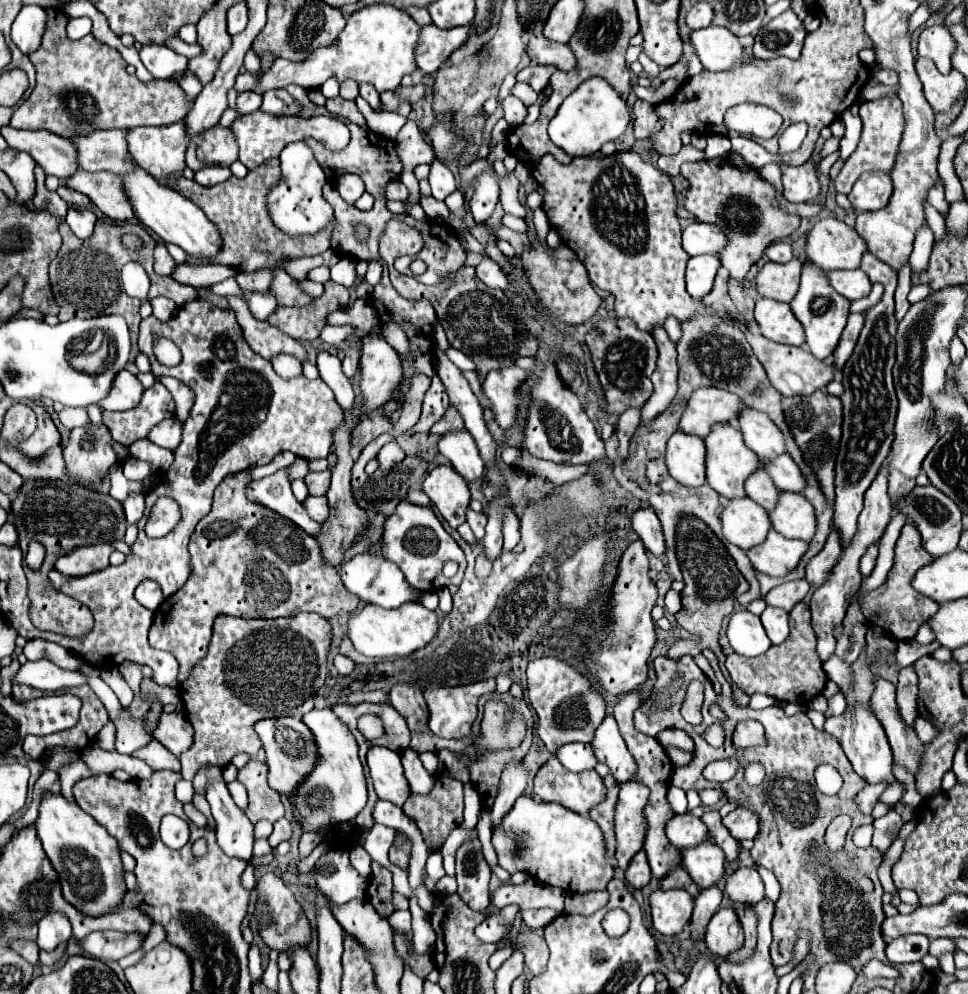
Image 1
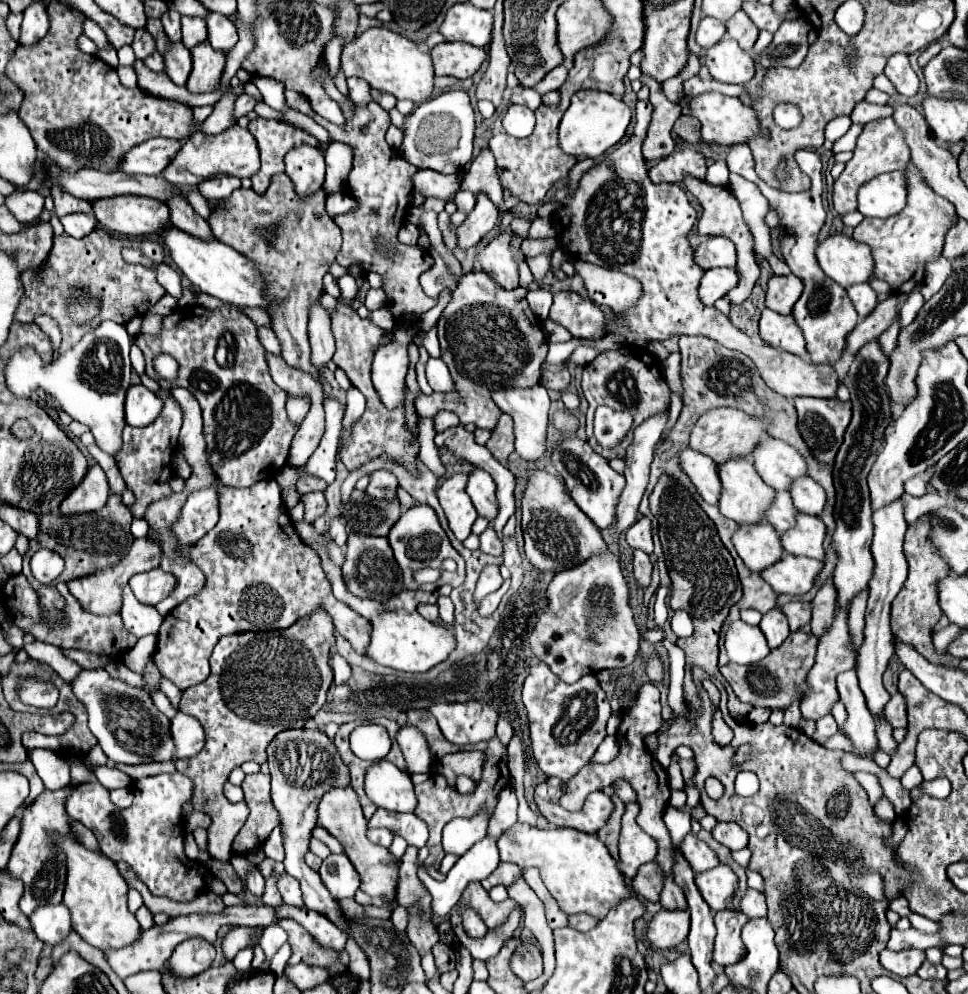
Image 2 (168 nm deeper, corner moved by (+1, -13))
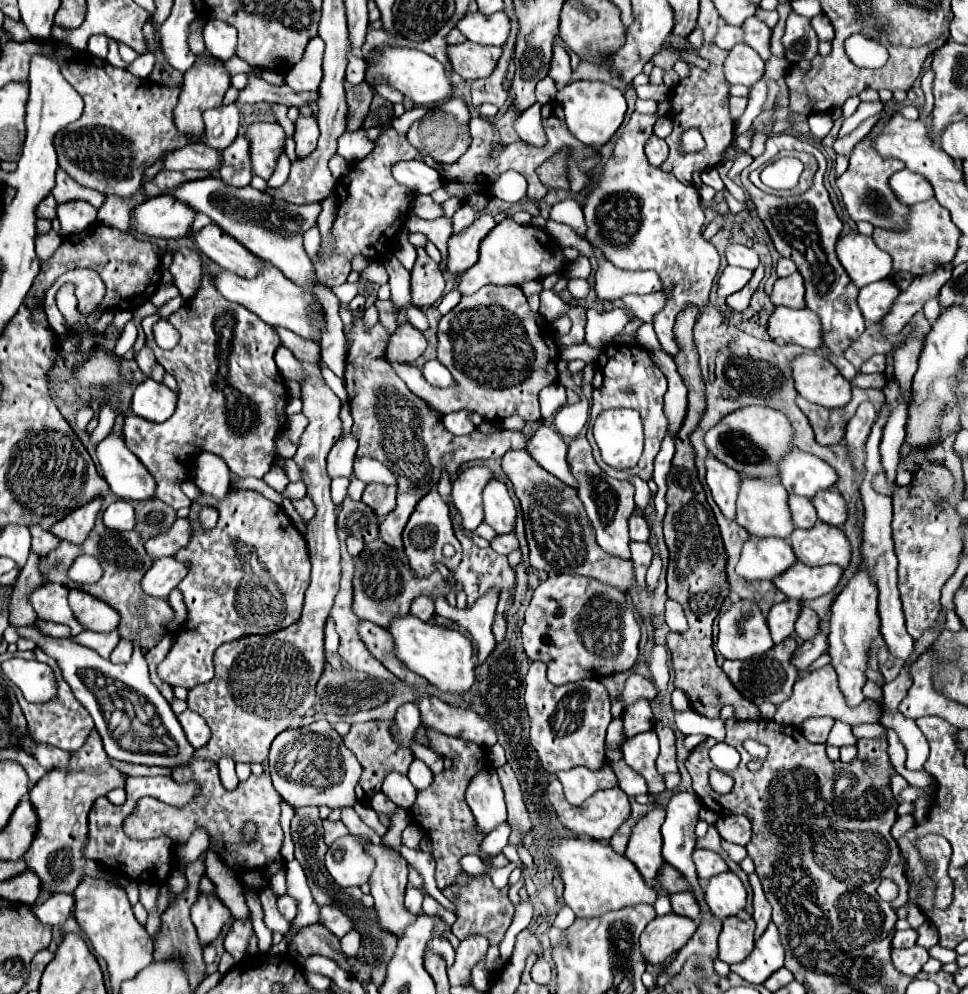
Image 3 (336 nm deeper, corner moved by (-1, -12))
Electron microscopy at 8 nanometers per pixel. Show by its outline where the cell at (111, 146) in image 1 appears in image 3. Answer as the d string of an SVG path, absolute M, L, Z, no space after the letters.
M192 143L184 145L182 149L168 151L162 155L164 159L164 169L174 169L174 171L186 171L186 169L202 169L210 171L212 177L220 175L220 167L224 163L222 155L204 143Z

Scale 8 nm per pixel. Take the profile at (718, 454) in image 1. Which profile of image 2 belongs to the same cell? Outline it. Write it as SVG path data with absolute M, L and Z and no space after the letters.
M730 458L730 460L726 460L724 464L718 466L718 476L720 476L720 482L722 482L722 492L720 492L720 500L718 500L720 512L726 518L730 518L738 524L758 524L758 522L762 522L764 520L762 514L774 498L774 488L766 486L760 480L752 462L748 458Z

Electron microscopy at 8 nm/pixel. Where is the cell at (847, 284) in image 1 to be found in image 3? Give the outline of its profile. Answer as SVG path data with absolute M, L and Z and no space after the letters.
M890 279L876 281L872 285L862 287L858 295L858 305L862 309L864 319L872 323L878 323L880 319L884 319L884 315L888 315L888 311L892 309L896 295L900 295L900 289Z

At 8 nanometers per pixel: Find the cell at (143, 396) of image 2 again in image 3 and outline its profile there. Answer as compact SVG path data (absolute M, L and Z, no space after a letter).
M148 377L134 391L132 413L148 421L162 423L172 417L176 409L176 401L178 401L176 393L172 393L164 383L156 383L154 379Z

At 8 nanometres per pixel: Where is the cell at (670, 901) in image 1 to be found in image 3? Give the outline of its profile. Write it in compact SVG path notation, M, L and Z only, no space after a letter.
M668 913L662 917L656 917L648 923L644 933L640 935L640 951L646 963L660 965L664 963L672 953L680 951L688 939L694 935L696 923L688 917Z

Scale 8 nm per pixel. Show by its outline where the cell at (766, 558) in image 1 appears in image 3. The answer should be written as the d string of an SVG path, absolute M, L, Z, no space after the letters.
M796 561L794 567L786 571L786 575L780 575L774 579L774 585L786 597L806 601L806 599L816 599L820 595L830 593L840 579L842 579L842 567L836 567L836 565L808 567Z

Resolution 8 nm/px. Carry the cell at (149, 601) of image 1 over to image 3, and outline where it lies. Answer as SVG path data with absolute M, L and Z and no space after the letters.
M174 557L156 559L142 579L142 589L154 597L168 597L168 593L186 577L188 565Z

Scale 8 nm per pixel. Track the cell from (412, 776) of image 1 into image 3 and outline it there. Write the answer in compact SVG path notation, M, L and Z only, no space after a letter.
M404 703L398 707L396 725L398 725L398 733L394 733L394 739L408 749L408 743L414 741L414 733L420 727L420 711L416 703Z

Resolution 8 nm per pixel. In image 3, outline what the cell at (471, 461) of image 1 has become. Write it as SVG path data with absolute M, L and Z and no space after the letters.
M498 479L490 481L484 489L484 521L500 535L512 533L516 525L516 507L510 499L506 485Z

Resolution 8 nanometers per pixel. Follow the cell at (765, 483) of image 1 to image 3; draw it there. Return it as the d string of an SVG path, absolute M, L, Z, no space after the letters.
M790 495L790 509L792 509L794 525L800 527L800 529L814 527L814 523L818 521L818 517L816 517L816 509L814 509L814 505L812 505L812 501L810 501L808 497Z

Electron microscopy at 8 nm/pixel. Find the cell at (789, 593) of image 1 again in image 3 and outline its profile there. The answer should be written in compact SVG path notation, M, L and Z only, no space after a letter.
M802 607L802 613L796 621L796 635L804 641L814 639L814 635L818 633L818 623L820 623L820 619L818 619L816 611L812 611L810 607Z

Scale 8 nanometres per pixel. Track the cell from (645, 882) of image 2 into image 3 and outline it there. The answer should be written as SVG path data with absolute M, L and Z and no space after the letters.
M664 865L660 875L658 875L660 885L664 887L664 891L668 893L678 893L678 891L692 891L692 887L688 887L688 881L680 875L680 871L676 871L672 865Z

